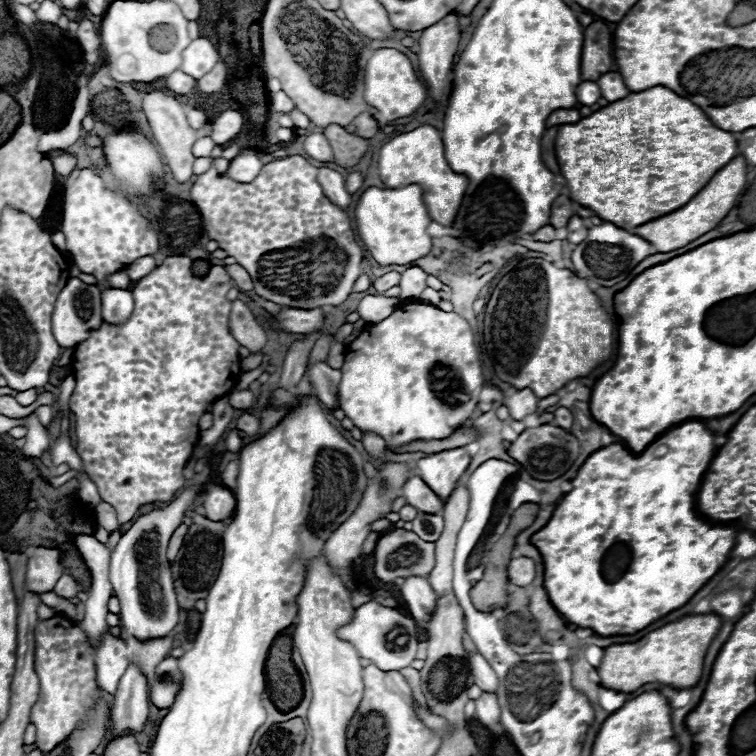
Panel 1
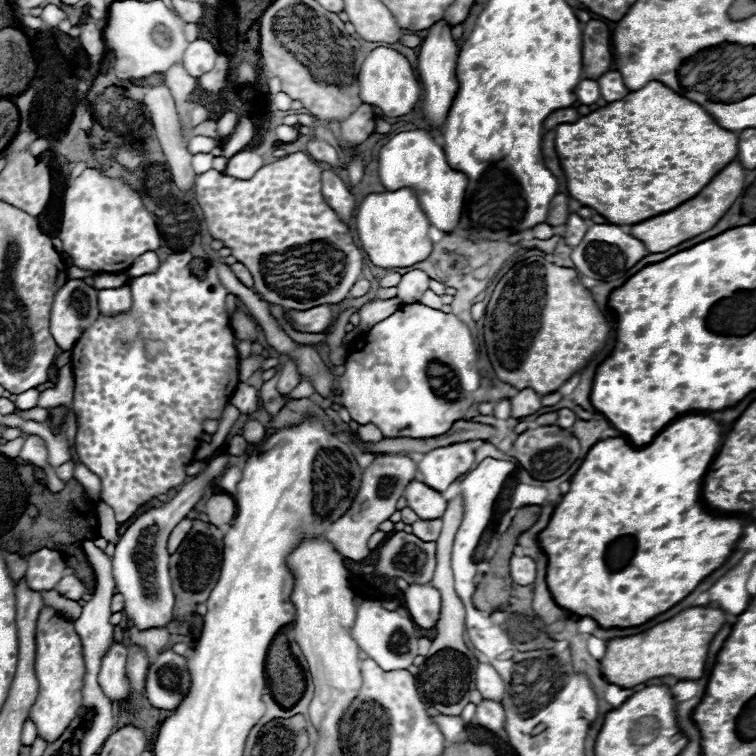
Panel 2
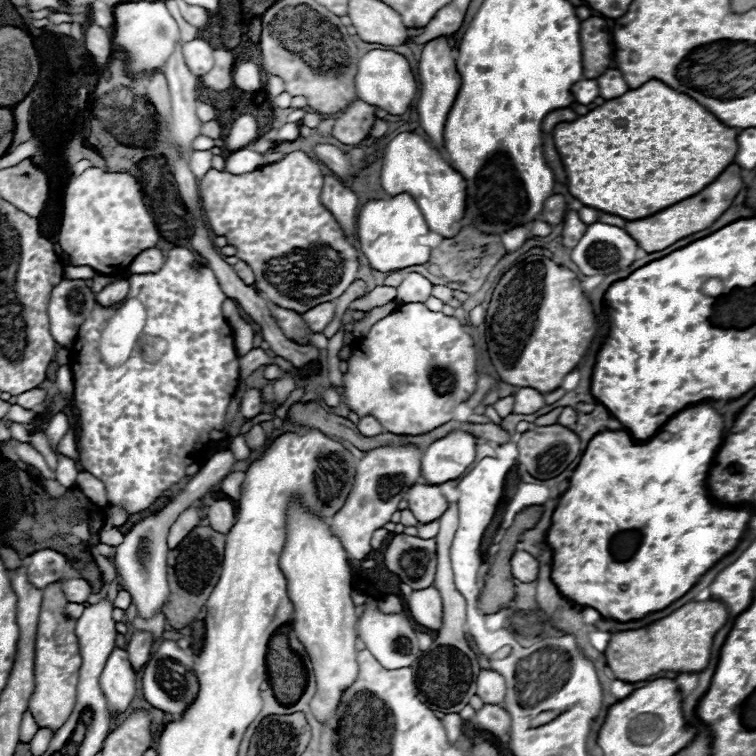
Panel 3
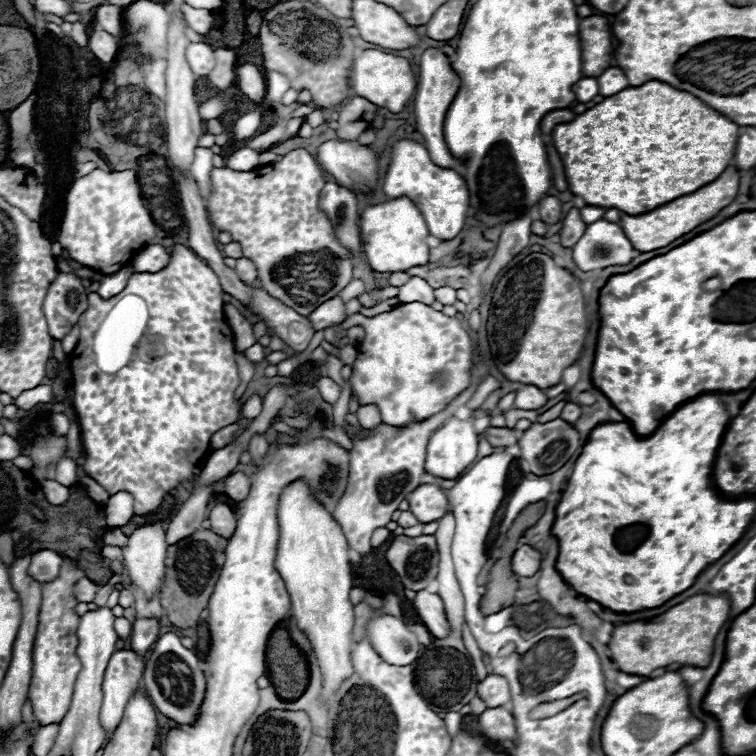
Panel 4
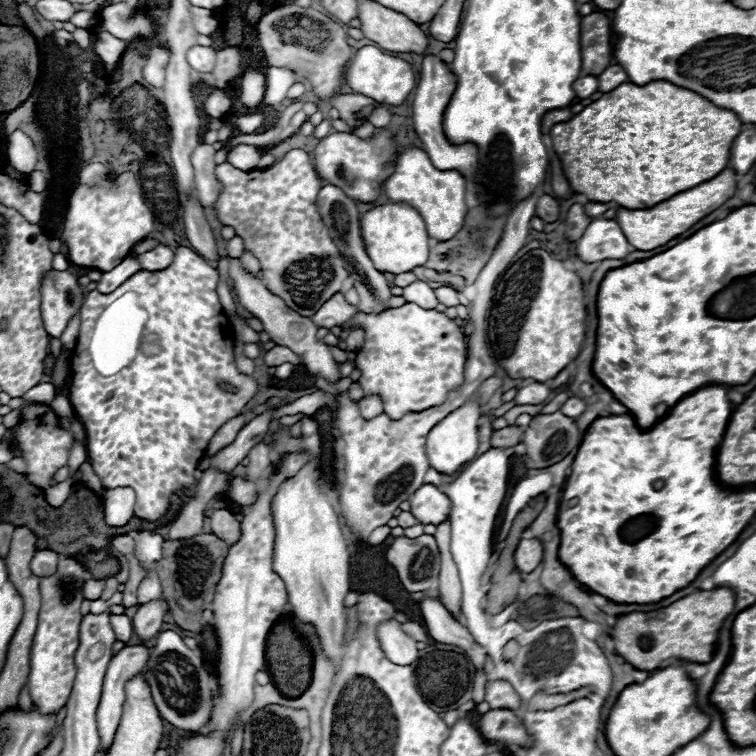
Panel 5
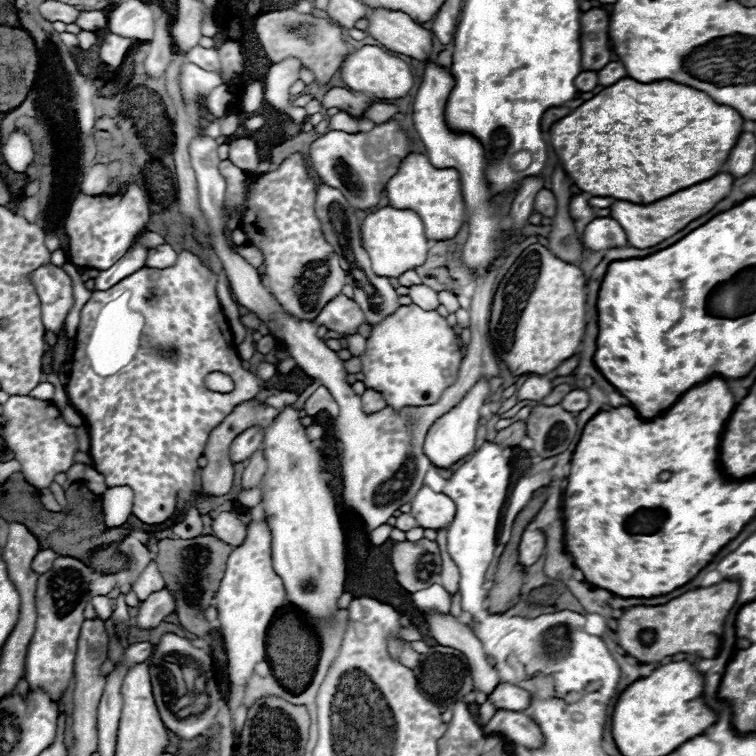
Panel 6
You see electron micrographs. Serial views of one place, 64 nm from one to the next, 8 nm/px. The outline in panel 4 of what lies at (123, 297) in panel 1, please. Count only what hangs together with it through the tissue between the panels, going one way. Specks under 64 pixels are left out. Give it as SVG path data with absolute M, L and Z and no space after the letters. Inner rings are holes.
M124 264L118 272L104 274L104 276L102 276L102 282L100 282L100 288L98 288L98 294L100 294L102 298L110 298L110 296L118 294L118 292L126 286L126 282L128 282L128 278L130 278L132 274L134 274L132 264Z

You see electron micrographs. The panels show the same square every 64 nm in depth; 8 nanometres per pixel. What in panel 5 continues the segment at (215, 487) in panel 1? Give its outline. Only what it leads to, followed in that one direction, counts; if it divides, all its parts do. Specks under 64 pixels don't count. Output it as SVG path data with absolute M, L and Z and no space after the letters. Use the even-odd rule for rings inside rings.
M214 510L210 520L212 520L212 532L220 540L228 542L230 546L240 540L240 534L242 534L240 522L236 520L236 516L232 512L228 512L228 510Z

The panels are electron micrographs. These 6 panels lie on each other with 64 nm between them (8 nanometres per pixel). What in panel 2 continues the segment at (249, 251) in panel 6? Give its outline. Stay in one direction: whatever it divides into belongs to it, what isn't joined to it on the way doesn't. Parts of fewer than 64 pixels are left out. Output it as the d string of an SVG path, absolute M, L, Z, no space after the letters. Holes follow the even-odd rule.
M236 262L236 264L232 264L230 268L232 268L232 272L240 278L240 282L244 282L244 286L248 286L248 288L252 286L252 282L254 282L254 280L252 280L252 274L250 274L250 270L248 270L244 264Z

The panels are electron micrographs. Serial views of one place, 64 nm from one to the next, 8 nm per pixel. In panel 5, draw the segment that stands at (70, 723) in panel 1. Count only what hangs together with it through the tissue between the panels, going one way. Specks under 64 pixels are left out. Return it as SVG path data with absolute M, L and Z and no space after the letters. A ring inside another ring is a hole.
M60 558L58 568L54 574L40 578L40 614L38 614L38 628L32 640L30 650L30 674L28 674L28 690L32 702L40 708L42 714L58 712L66 706L68 696L72 692L76 664L74 654L78 648L78 630L80 630L80 604L84 600L82 586L92 578L92 574L72 558Z

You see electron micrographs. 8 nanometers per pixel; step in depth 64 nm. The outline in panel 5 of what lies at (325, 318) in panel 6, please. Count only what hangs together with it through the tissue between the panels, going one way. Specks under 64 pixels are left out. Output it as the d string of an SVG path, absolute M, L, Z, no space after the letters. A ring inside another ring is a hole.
M334 294L324 306L312 316L312 322L318 328L334 328L334 326L346 326L348 320L358 312L356 306L348 304L342 294Z

